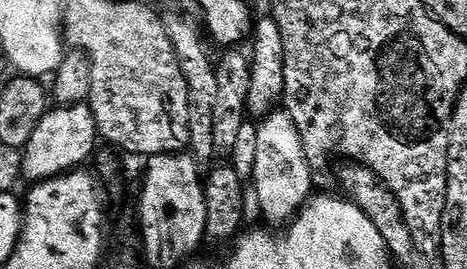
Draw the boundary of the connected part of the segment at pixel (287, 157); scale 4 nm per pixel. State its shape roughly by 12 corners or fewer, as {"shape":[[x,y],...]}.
{"shape":[[292,117],[257,124],[252,184],[267,224],[311,198],[312,172]]}

